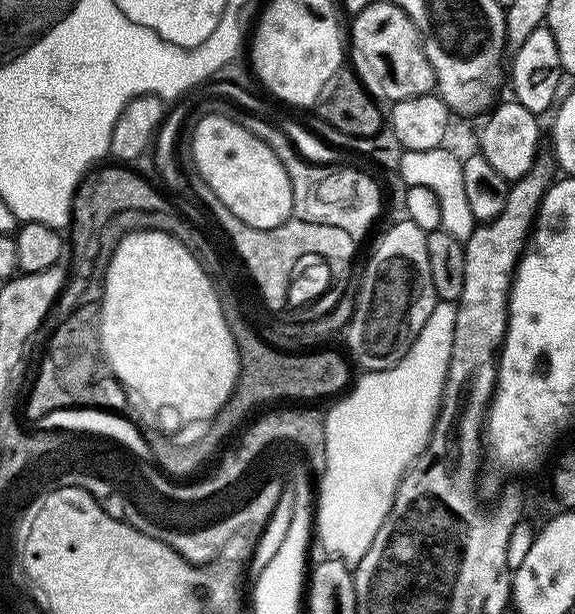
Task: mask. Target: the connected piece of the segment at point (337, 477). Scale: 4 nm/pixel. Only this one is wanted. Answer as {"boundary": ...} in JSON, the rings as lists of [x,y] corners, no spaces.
{"boundary":[[[438,300],[432,314],[428,316],[428,322],[424,322],[420,334],[414,339],[404,358],[396,362],[396,366],[379,372],[363,371],[358,385],[356,380],[345,395],[335,399],[331,403],[335,404],[330,409],[325,409],[326,466],[320,472],[322,497],[319,495],[316,500],[316,540],[318,538],[322,543],[322,548],[326,551],[323,553],[327,557],[357,566],[360,558],[368,554],[372,538],[376,538],[380,526],[388,518],[402,475],[410,469],[414,459],[424,451],[426,443],[430,441],[434,419],[442,405],[442,391],[452,358],[455,326],[455,305],[448,300]]]}

